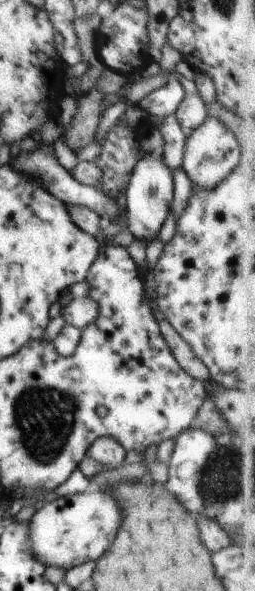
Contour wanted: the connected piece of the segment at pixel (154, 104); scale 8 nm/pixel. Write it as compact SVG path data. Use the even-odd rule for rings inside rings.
M164 70L162 73L167 77L166 85L150 92L140 100L138 106L149 115L166 117L175 113L185 93L176 73Z

